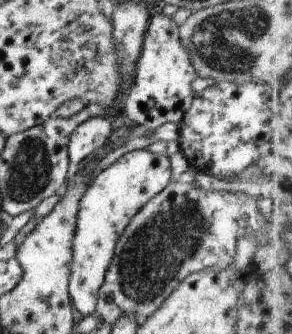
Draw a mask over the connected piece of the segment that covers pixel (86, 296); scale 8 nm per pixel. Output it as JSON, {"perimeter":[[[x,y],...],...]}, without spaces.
{"perimeter":[[[146,148],[133,150],[124,153],[116,162],[96,175],[82,196],[73,239],[69,294],[74,307],[83,316],[97,310],[98,292],[104,283],[122,232],[150,198],[158,195],[170,183],[170,174],[168,156],[152,153]]]}

